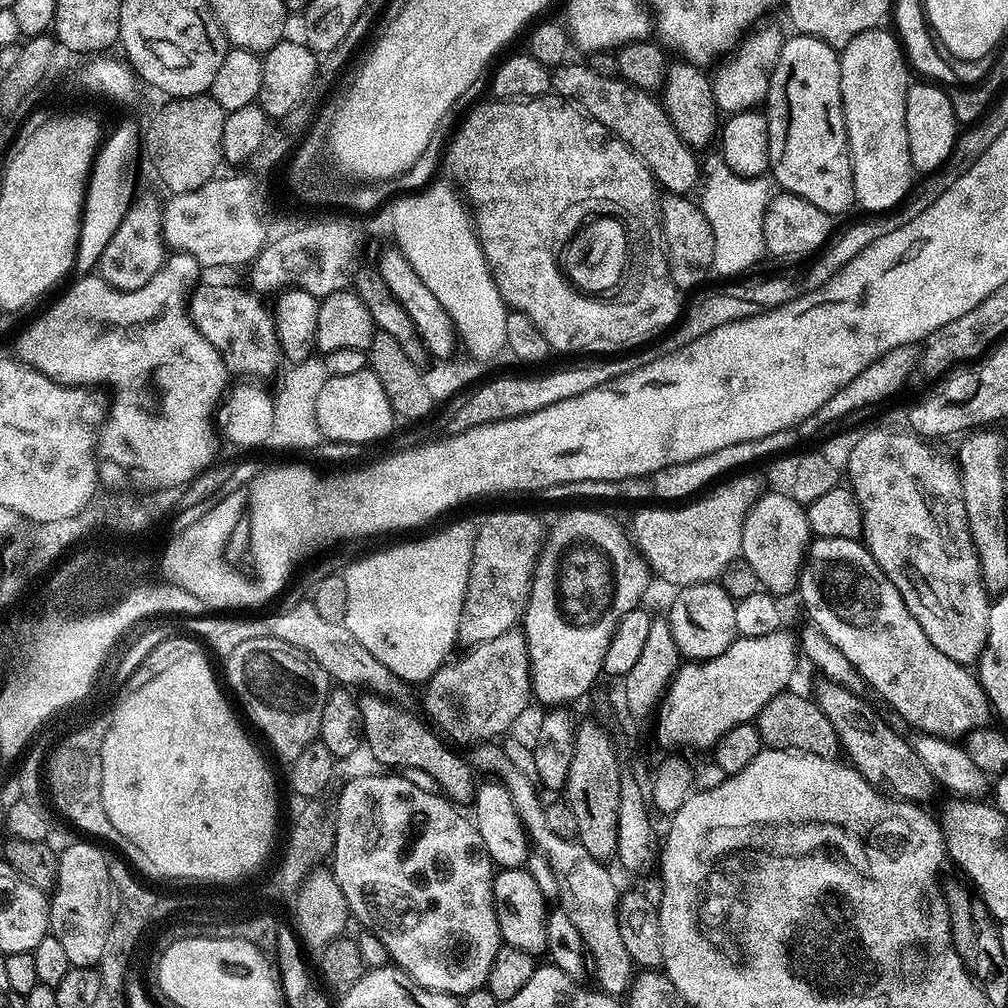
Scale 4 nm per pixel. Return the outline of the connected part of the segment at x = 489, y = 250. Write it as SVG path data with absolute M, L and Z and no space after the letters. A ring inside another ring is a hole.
M555 94L492 98L489 101L489 104L478 105L461 122L460 129L453 134L452 141L448 144L444 164L458 188L460 183L459 191L466 197L476 238L480 241L480 251L492 269L492 278L505 305L511 311L524 312L526 318L530 318L530 322L534 322L534 326L546 334L549 349L555 351L557 348L560 352L624 354L644 346L639 344L644 344L647 340L655 341L661 333L677 323L672 312L656 312L656 308L644 309L643 304L607 308L592 301L581 300L570 286L562 282L561 275L554 267L554 254L550 254L550 246L554 246L552 223L561 210L568 208L569 199L573 195L572 188L580 187L580 190L584 190L587 184L596 184L597 197L613 196L615 201L622 202L627 211L647 215L652 211L658 196L658 185L652 178L651 170L640 161L640 157L632 153L628 145L623 144L606 130L606 126L593 120L573 101L561 100ZM608 183L620 184L620 190L614 191Z

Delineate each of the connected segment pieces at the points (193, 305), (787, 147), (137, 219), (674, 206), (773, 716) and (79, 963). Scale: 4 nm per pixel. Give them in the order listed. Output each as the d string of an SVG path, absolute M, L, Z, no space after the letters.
M200 282L190 293L190 311L194 326L203 336L213 335L214 316L220 318L221 324L228 328L227 355L230 360L232 355L233 365L236 363L242 371L249 372L252 376L272 376L276 371L281 371L282 353L273 309L269 305L267 308L259 299L263 300L255 291L244 286L213 287Z
M788 36L769 82L766 115L771 179L776 179L783 191L806 198L810 206L818 206L833 218L853 207L856 191L852 159L848 157L837 49L813 36Z
M133 203L122 218L118 230L114 230L114 238L106 242L106 250L102 250L98 265L98 275L111 288L119 292L138 290L160 272L166 259L166 245L162 239L164 218L161 205Z
M664 194L658 200L658 219L668 253L668 269L680 290L699 289L699 284L710 276L714 262L714 234L710 230L710 222L706 222L706 214L699 203L688 199L692 198L684 194Z
M793 690L780 692L757 714L754 721L760 743L764 748L777 748L778 750L790 750L791 752L809 752L818 754L822 758L831 760L841 755L840 739L830 726L830 718L826 718L824 711L815 699L799 696Z
M84 843L88 844L72 844L65 852L59 853L56 886L48 906L50 934L58 938L73 968L99 965L113 922L108 882L109 857L104 857L103 850L95 848L100 847L95 843Z

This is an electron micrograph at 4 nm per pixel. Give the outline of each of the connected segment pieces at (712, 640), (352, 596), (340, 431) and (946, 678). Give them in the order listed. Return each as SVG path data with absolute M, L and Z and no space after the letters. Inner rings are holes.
M718 582L686 584L677 592L680 593L673 598L672 609L666 613L666 619L681 657L692 662L703 662L718 658L718 654L731 648L738 633L734 622L736 601L730 598L730 594L726 594Z
M452 524L425 540L412 540L409 544L376 552L373 556L364 556L348 569L343 569L346 582L346 618L343 623L350 634L354 634L354 638L358 638L362 646L366 646L366 650L386 666L386 670L409 685L423 685L431 680L438 669L445 667L452 647L457 647L474 541L473 525Z
M371 370L358 374L329 376L316 399L317 422L325 441L356 443L368 446L371 440L380 440L392 428L394 413L382 390L382 382Z
M841 536L813 539L800 571L799 596L812 619L809 621L850 660L857 677L864 679L908 726L928 736L955 741L952 732L956 732L956 728L967 728L972 733L976 728L985 727L991 721L988 719L993 719L992 705L979 679L973 673L971 676L967 667L946 658L946 654L926 638L926 630L922 630L914 614L910 614L894 582L876 565L876 559L859 539L847 540Z

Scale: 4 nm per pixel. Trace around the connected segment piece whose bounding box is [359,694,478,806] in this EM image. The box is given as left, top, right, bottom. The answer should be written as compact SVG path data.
M375 694L361 695L359 701L362 722L364 723L362 736L366 741L366 748L372 751L372 756L378 763L385 764L388 767L385 769L388 770L408 770L404 768L413 768L414 771L421 772L424 776L429 776L437 784L435 787L457 806L465 806L464 804L471 805L475 801L478 776L471 763L465 757L463 760L454 749L447 748L414 713L407 712L404 708L399 708L396 705L399 703L393 702L391 699Z

